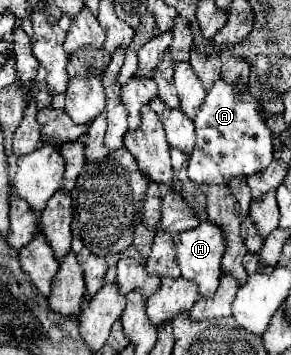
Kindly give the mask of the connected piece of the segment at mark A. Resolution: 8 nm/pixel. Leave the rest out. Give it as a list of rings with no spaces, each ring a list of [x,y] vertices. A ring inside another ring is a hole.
[[[215,81],[205,95],[193,123],[197,143],[189,157],[187,175],[199,187],[213,183],[229,183],[233,177],[247,177],[259,173],[273,161],[271,129],[265,123],[259,103],[253,103],[253,95],[247,89],[239,89],[237,81]]]

